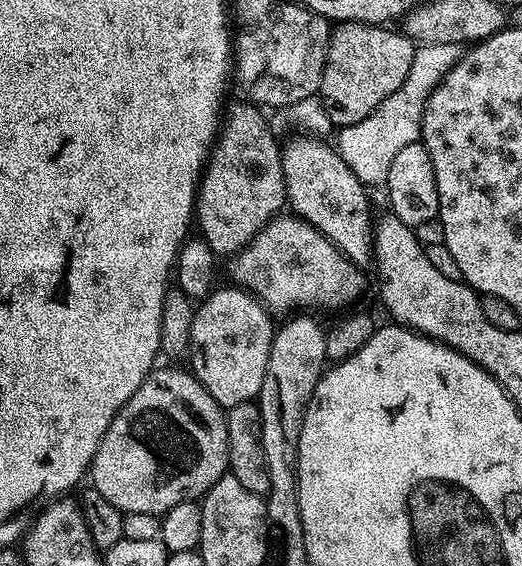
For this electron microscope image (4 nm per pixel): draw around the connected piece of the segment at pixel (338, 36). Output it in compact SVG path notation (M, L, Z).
M344 21L333 26L330 34L330 46L326 48L326 65L322 68L322 87L320 90L320 98L323 103L323 107L326 108L328 119L334 127L343 127L346 125L358 124L362 119L367 119L368 115L372 115L372 111L379 107L380 103L392 95L397 88L404 83L404 79L408 76L409 67L412 64L412 57L416 48L415 42L411 41L406 36L405 32L398 31L393 33L392 30L386 29L390 27L383 27L382 25L364 25L360 21Z

